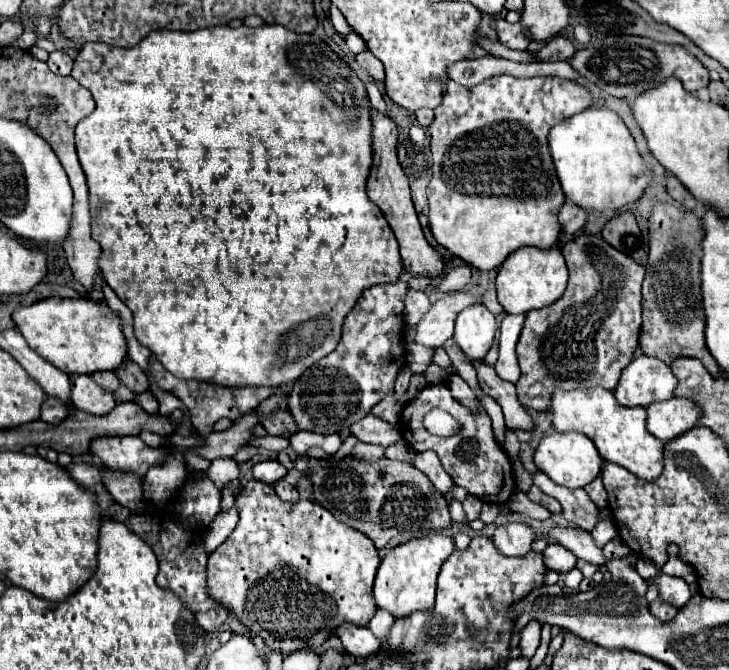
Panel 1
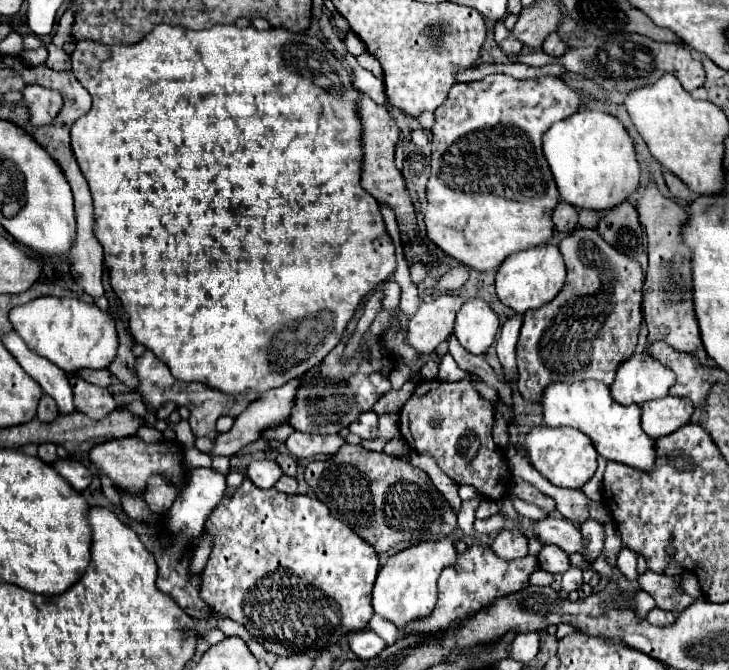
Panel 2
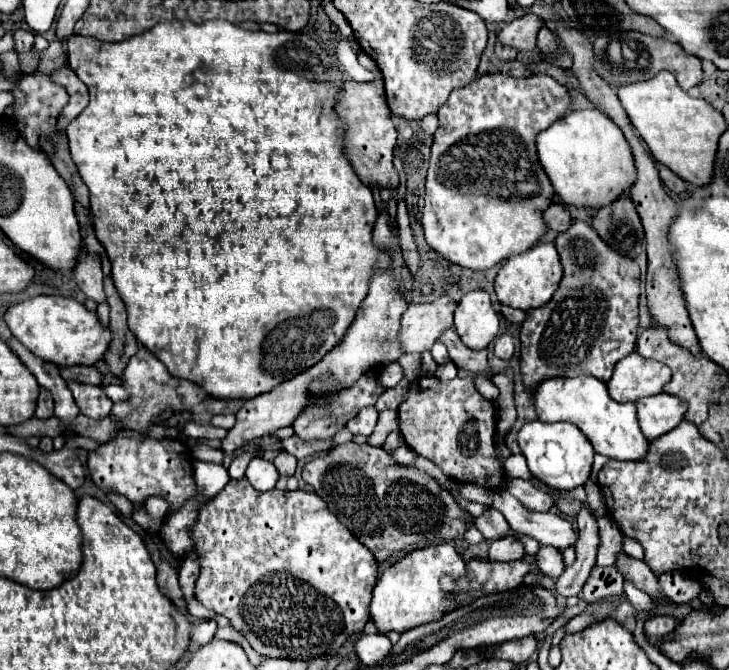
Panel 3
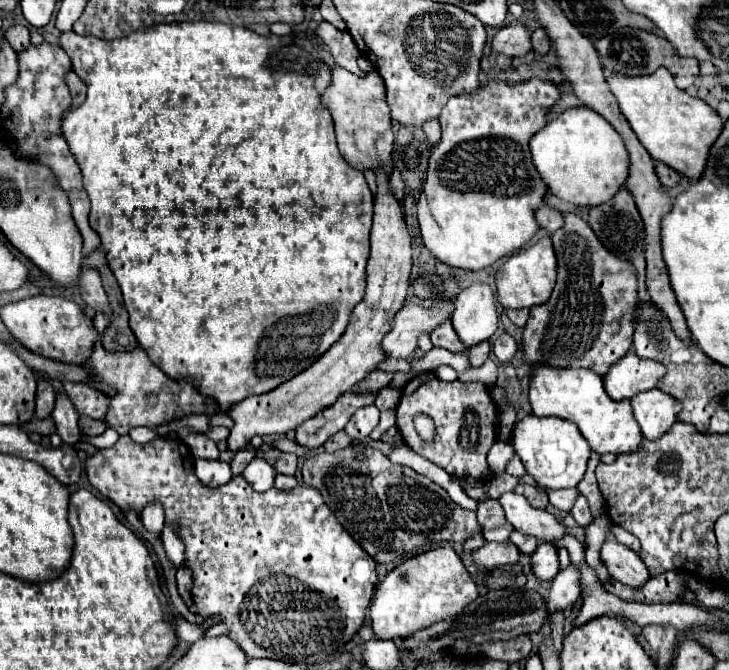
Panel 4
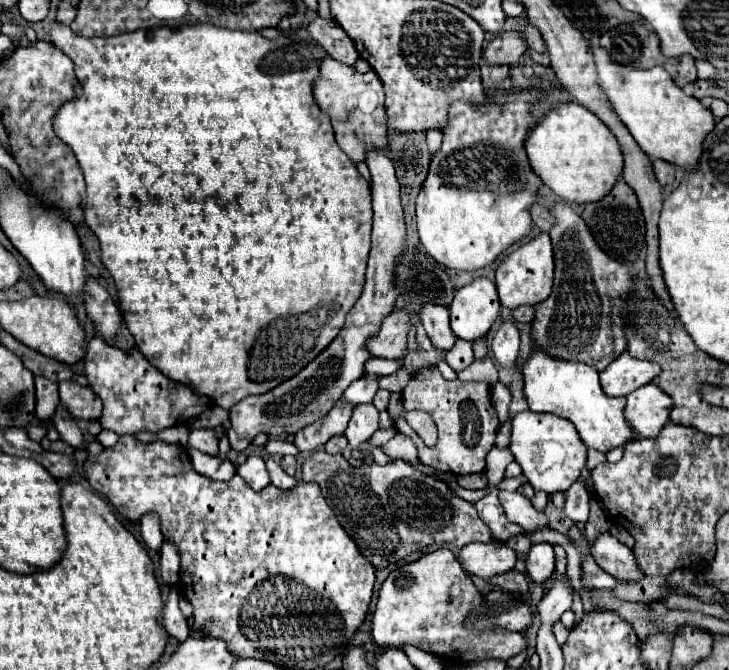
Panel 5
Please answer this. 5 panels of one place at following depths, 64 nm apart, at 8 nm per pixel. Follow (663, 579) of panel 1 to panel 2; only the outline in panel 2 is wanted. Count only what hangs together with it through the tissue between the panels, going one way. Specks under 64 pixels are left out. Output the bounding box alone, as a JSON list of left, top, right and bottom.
[638,570,694,616]

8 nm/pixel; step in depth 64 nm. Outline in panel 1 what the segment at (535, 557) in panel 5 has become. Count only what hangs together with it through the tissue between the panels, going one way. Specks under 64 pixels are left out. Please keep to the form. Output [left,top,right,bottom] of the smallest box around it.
[542,544,576,574]

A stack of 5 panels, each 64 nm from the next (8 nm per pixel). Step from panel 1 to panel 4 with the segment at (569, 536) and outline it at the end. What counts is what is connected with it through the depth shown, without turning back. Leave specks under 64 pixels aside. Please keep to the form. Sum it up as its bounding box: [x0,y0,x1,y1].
[498,492,566,542]

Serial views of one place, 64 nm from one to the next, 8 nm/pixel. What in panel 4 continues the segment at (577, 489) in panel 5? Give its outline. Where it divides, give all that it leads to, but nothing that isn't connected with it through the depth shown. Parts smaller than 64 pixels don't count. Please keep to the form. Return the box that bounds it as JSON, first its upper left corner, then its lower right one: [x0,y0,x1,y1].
[570,494,592,526]

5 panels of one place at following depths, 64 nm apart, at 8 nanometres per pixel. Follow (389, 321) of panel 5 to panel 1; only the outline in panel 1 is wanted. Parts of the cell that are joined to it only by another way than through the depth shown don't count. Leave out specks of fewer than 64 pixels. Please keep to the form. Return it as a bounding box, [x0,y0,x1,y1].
[414,292,480,348]

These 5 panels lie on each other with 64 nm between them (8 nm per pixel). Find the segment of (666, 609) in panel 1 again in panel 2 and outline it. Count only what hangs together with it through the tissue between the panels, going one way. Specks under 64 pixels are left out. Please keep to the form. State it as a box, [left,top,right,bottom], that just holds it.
[648,608,676,628]

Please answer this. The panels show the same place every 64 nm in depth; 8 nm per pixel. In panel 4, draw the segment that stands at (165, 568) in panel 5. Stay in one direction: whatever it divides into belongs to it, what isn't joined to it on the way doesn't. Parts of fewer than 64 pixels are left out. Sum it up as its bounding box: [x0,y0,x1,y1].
[160,526,184,570]

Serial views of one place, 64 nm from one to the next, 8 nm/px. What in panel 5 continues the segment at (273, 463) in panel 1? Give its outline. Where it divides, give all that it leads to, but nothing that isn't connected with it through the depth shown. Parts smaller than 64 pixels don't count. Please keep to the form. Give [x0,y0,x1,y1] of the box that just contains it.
[236,456,270,490]

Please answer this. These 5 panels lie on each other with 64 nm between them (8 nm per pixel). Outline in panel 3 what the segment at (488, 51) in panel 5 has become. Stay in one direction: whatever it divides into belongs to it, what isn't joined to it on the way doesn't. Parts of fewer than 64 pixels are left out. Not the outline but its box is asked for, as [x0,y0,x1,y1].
[498,16,542,52]

